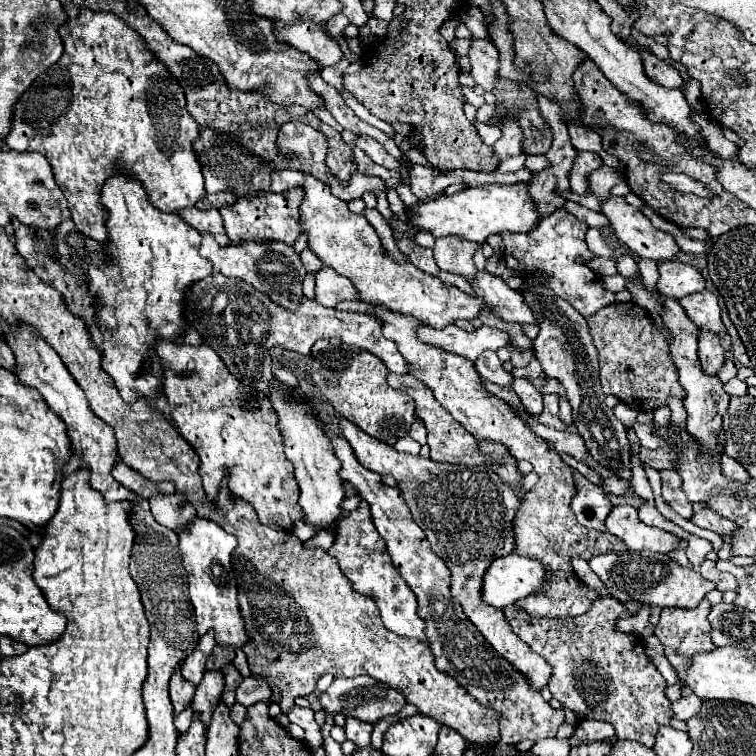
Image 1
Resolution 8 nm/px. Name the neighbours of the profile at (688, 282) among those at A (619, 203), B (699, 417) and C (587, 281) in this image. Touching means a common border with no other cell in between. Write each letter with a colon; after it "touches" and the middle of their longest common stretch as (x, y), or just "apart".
A: touches (666, 259)
B: touches (670, 297)
C: apart

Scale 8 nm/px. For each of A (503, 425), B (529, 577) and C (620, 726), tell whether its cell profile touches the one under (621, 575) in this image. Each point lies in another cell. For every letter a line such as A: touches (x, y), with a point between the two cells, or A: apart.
A: touches (608, 552)
B: apart
C: touches (616, 599)

